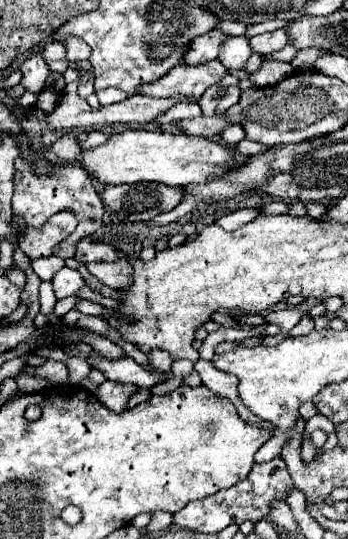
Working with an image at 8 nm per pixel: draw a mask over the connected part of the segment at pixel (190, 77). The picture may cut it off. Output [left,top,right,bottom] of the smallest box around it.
[139,59,227,97]

